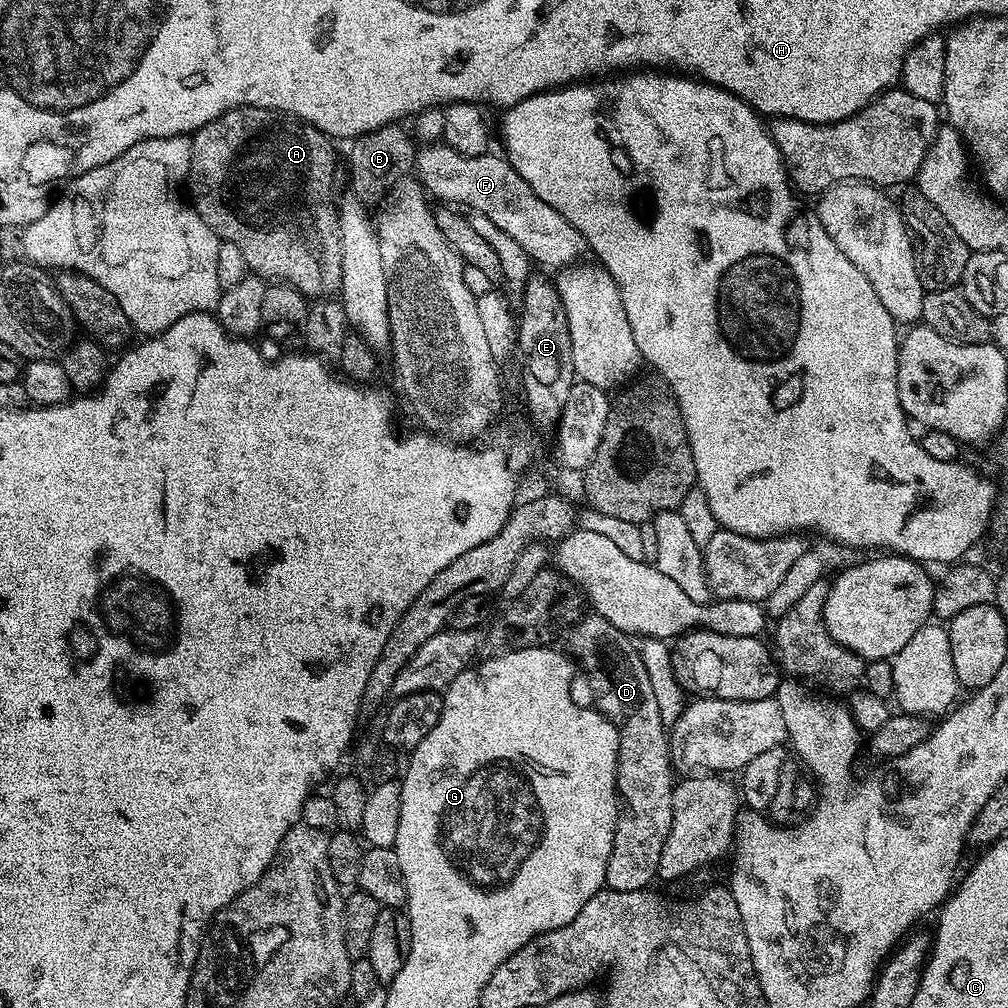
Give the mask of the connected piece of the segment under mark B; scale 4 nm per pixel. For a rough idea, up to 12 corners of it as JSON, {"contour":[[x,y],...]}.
{"contour":[[399,123],[351,141],[351,191],[383,201],[416,167]]}

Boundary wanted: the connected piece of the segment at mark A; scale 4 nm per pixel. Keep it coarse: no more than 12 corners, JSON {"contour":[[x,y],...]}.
{"contour":[[274,108],[191,133],[186,192],[249,269],[343,282],[333,141]]}

